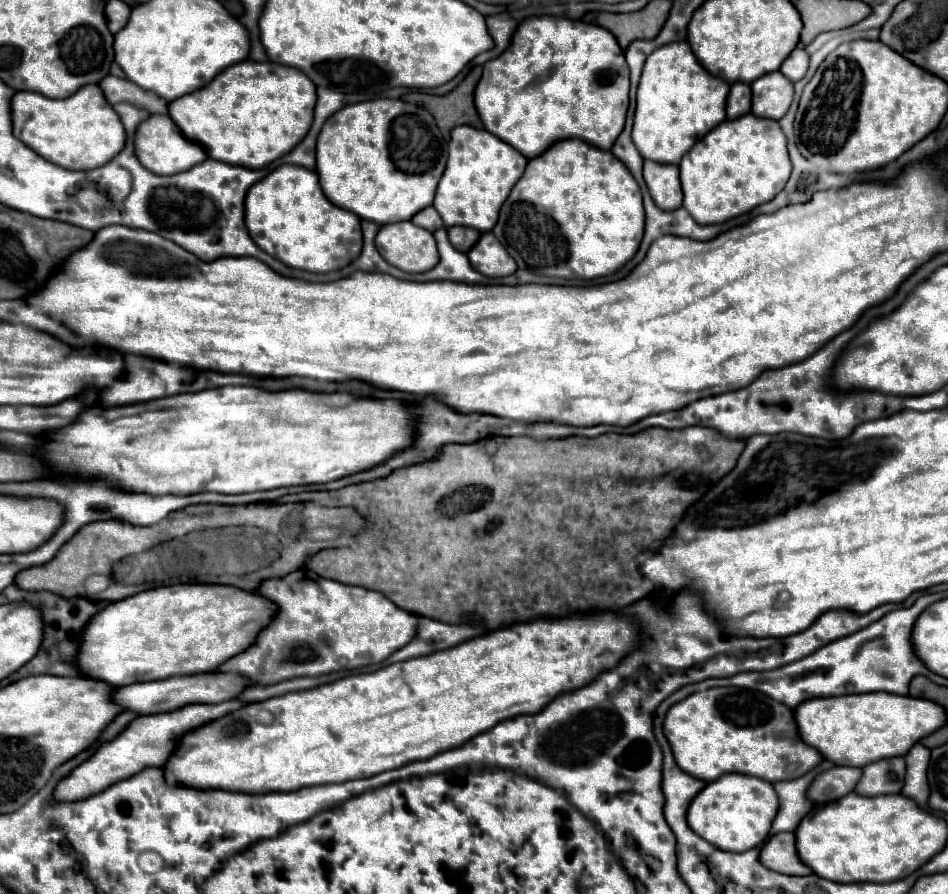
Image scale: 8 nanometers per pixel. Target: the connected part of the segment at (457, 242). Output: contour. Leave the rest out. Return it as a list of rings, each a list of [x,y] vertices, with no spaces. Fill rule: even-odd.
[[[451,227],[447,229],[449,231],[449,239],[451,239],[451,245],[457,249],[457,251],[463,251],[467,253],[481,237],[479,231],[475,229],[469,229],[469,227]]]

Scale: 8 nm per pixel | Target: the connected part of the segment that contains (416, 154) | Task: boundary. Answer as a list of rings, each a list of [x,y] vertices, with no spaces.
[[[373,99],[347,105],[327,119],[317,139],[317,175],[325,197],[337,207],[355,213],[359,219],[379,225],[409,221],[415,213],[433,203],[437,183],[445,171],[447,141],[443,139],[433,115],[401,99]]]

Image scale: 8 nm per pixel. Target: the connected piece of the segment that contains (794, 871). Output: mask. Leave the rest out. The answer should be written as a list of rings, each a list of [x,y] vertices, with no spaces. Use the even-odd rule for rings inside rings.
[[[779,833],[769,839],[761,849],[761,863],[783,875],[811,875],[813,871],[801,863],[795,849],[793,833]]]

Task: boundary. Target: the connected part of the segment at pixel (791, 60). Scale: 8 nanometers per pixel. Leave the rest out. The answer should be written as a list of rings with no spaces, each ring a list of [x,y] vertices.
[[[795,47],[791,55],[783,61],[779,71],[791,81],[799,81],[807,73],[807,67],[809,67],[809,55],[803,51],[803,47]]]

